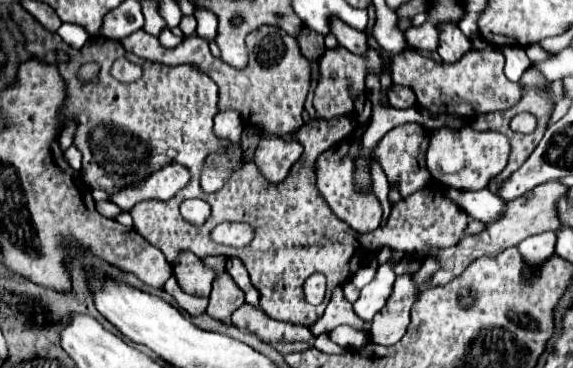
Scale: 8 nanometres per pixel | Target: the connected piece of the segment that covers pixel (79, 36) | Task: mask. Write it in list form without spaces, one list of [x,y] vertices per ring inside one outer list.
[[[62,24],[58,28],[58,34],[62,36],[62,40],[74,48],[84,46],[84,42],[88,40],[86,30],[82,30],[82,26],[74,26],[74,24]]]

